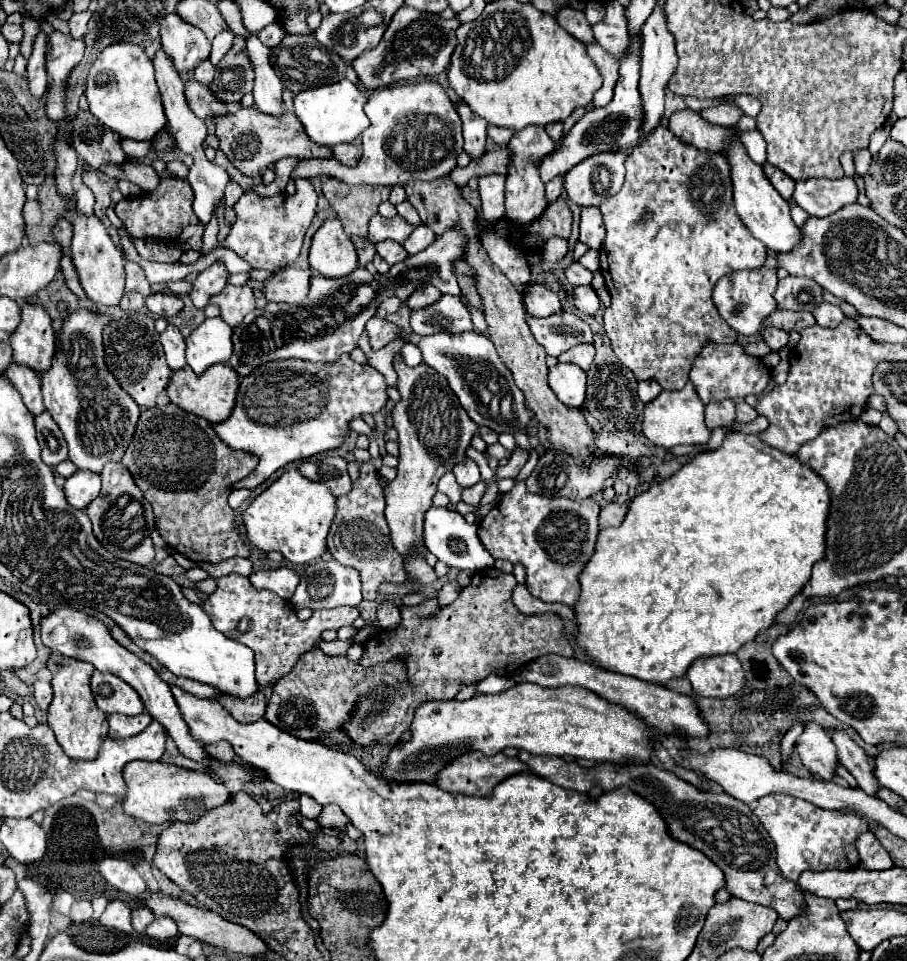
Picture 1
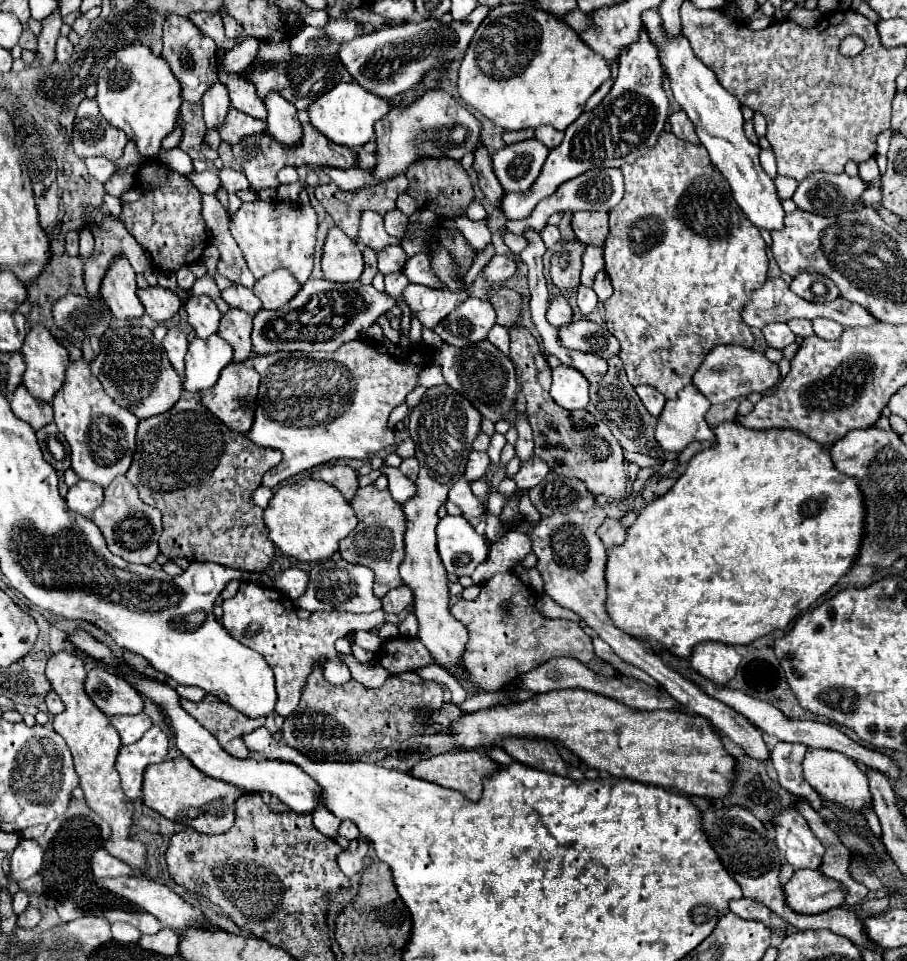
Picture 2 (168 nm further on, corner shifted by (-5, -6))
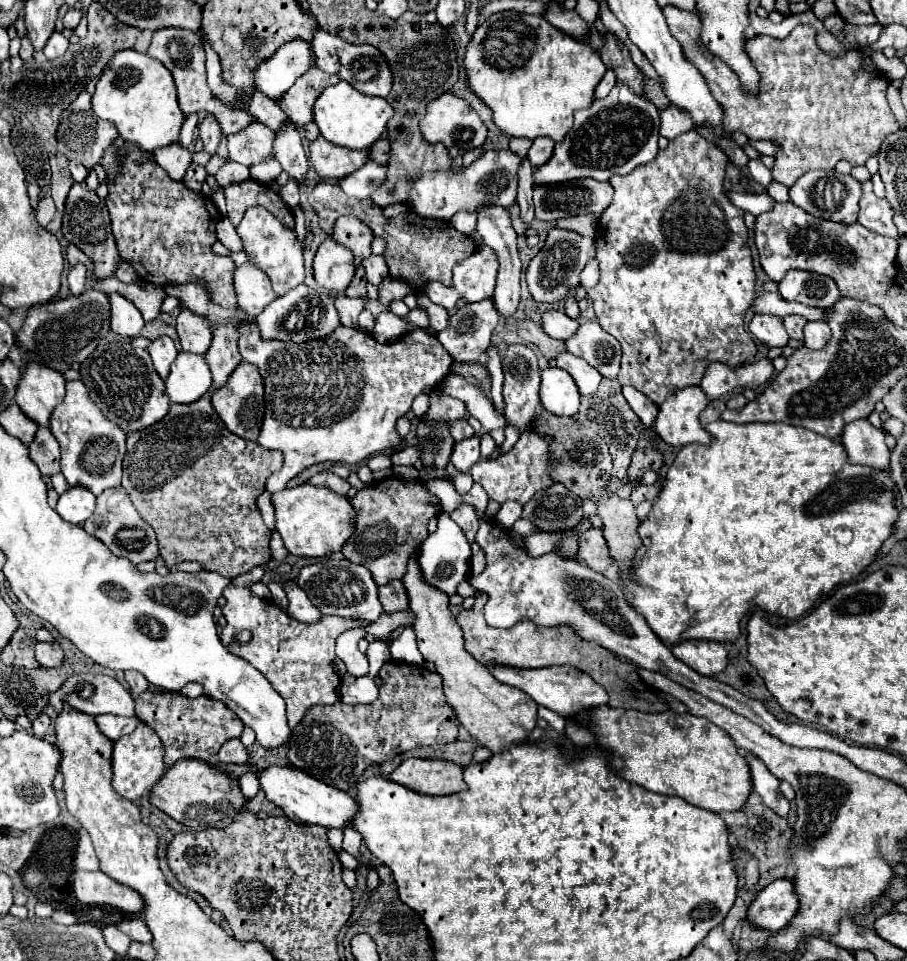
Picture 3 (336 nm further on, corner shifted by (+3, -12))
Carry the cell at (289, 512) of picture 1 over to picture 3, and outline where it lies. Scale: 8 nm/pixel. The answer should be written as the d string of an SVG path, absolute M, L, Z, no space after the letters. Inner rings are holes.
M310 483L286 487L272 495L276 507L276 531L282 535L286 549L298 557L326 557L344 547L352 537L356 513L346 495L334 493L328 487L314 487Z

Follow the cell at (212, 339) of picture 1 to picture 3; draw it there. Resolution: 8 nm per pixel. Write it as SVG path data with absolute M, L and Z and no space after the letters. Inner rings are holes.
M178 353L164 381L166 395L172 403L194 403L212 385L212 373L202 355Z

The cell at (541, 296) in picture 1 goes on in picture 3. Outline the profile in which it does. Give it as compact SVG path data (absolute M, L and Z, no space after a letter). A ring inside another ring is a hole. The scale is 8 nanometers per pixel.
M546 311L542 315L542 329L552 337L552 339L560 339L566 341L570 339L576 331L578 331L578 321L570 319L566 313L562 311Z

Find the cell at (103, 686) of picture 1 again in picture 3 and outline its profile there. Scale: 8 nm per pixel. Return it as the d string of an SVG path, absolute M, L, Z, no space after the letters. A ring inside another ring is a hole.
M74 673L74 675L70 675L62 683L62 687L56 693L52 693L52 697L50 697L50 705L54 707L58 714L63 709L63 703L68 703L70 707L74 707L82 713L88 713L92 717L104 715L104 713L134 717L134 699L132 699L132 695L116 679L112 679L108 675L94 675L94 673Z

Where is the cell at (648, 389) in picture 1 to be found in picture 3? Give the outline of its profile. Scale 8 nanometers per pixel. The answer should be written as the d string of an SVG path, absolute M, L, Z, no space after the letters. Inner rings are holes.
M622 387L622 395L626 397L628 405L632 407L632 411L640 417L640 421L650 427L658 415L658 405L654 405L646 395L642 395L640 391L636 391L634 387Z

